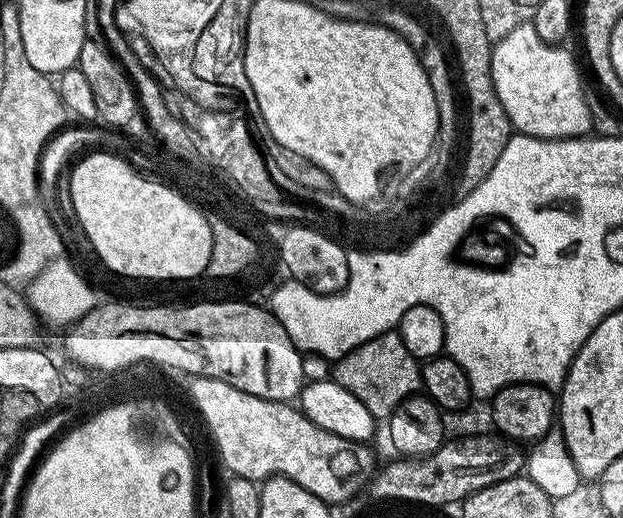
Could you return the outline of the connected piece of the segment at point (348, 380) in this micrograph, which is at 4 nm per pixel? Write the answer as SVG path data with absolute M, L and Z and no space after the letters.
M396 330L385 331L379 337L359 345L354 351L336 360L335 378L343 389L355 393L367 409L371 409L373 418L378 421L388 420L389 415L409 395L418 394L421 387L421 368L418 360L403 345L400 334Z

